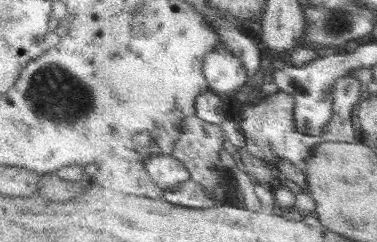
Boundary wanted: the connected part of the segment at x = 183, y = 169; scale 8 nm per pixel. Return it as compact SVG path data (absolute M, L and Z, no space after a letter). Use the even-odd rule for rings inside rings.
M173 155L151 157L145 167L152 180L165 191L175 190L192 179L191 170Z

